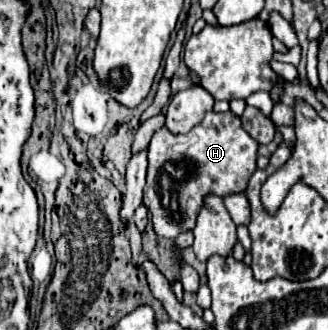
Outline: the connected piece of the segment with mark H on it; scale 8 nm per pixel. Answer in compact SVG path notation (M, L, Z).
M232 111L206 113L204 119L184 135L172 135L164 127L158 129L148 145L148 179L146 179L146 187L144 187L144 205L150 211L156 235L174 239L184 231L192 231L196 225L198 211L204 205L206 195L218 195L224 199L232 193L246 191L250 175L258 169L256 167L258 147L260 147L260 143L242 129L240 117L234 115Z

